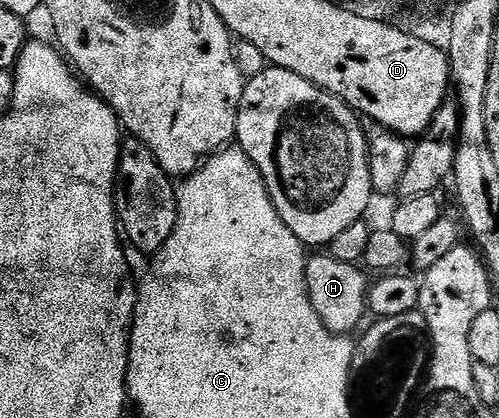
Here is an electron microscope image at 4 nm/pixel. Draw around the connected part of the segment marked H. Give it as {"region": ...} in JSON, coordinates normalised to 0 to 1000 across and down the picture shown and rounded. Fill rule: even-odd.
{"region":[[[659,603],[629,608],[635,610],[629,617],[625,610],[611,629],[611,677],[619,691],[623,727],[639,766],[647,766],[647,775],[665,799],[705,801],[705,789],[735,761],[741,658],[721,634],[689,629],[687,622],[667,617]]]}

